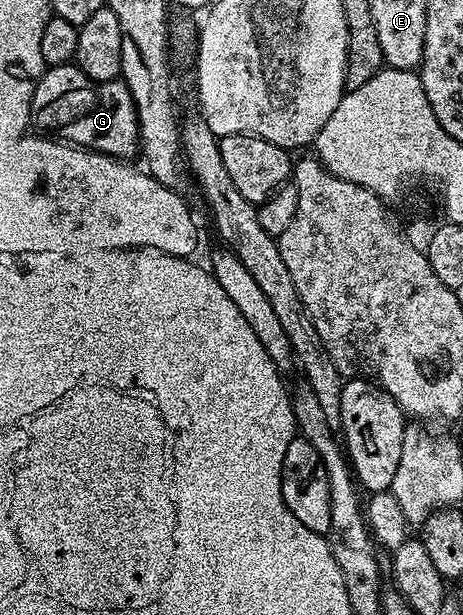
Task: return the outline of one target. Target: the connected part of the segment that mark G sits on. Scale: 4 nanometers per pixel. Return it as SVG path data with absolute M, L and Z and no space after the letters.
M71 64L69 66L52 66L49 67L39 78L38 83L34 86L34 95L30 101L30 121L36 127L39 126L39 131L45 132L47 135L53 136L55 139L63 142L68 142L72 146L83 146L86 150L95 150L101 154L107 154L113 158L120 158L123 160L130 160L139 153L140 143L138 141L138 117L136 116L136 108L134 107L134 101L132 96L128 92L126 83L121 80L115 80L113 82L93 82L93 80L84 73L84 71L78 69L77 65Z

